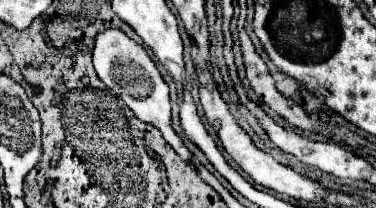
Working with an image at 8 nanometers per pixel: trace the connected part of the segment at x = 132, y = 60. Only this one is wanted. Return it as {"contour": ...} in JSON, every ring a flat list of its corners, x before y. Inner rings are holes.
{"contour":[[106,29,106,31,102,31,96,37,96,45,94,45,94,69,96,69,98,77,100,77,100,81,106,83,114,91,114,95,118,95,140,121,150,123,156,129,160,129,160,133,164,135,166,143,182,159,186,159,186,161,192,163,192,153,186,149,186,145,182,143,182,139,172,129,172,115,170,115,172,107,170,107,168,85,162,79,160,71,156,69,154,61,150,59,150,55,146,53,144,47,140,47,138,43,134,43,120,29]]}

